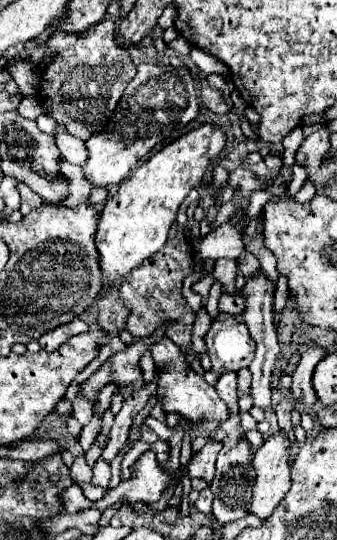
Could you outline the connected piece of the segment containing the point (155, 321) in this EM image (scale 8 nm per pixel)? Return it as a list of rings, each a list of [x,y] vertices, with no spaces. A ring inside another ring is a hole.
[[[174,223],[176,231],[172,229],[166,241],[166,249],[158,251],[156,255],[152,255],[148,261],[144,261],[138,269],[132,271],[132,275],[128,279],[122,281],[120,285],[120,299],[124,301],[124,305],[130,309],[132,317],[128,319],[128,331],[136,337],[148,337],[152,335],[152,331],[158,331],[164,321],[170,323],[178,323],[174,327],[166,327],[164,335],[168,339],[172,339],[178,347],[186,347],[190,351],[190,335],[192,335],[192,323],[196,319],[194,311],[190,309],[190,305],[186,303],[186,299],[182,297],[182,281],[192,275],[192,245],[190,241],[184,237],[184,227],[180,227],[178,223]]]

